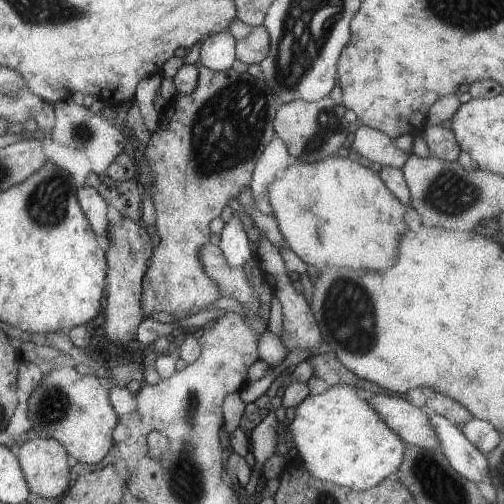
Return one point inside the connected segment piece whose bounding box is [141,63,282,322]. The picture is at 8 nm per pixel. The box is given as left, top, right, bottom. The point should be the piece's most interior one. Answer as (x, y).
(203, 152)

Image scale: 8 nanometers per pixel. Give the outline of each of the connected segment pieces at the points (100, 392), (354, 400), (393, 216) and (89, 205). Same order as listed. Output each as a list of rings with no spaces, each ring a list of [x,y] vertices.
[[[57,365],[41,377],[27,399],[27,416],[31,429],[42,439],[55,439],[77,462],[99,462],[113,444],[111,431],[117,415],[108,399],[109,390],[98,376],[81,375],[75,367]]]
[[[338,384],[293,406],[294,416],[287,425],[288,442],[313,480],[363,491],[376,486],[401,464],[407,444],[381,422],[366,400],[366,394],[356,388]]]
[[[343,152],[329,154],[315,163],[292,159],[282,175],[269,182],[267,198],[285,244],[303,263],[316,269],[333,266],[352,270],[367,268],[377,272],[387,270],[395,259],[397,238],[407,229],[403,222],[406,208],[385,189],[378,173],[358,162],[351,162]]]
[[[89,186],[77,187],[77,203],[81,212],[89,223],[90,229],[104,245],[106,244],[109,222],[107,221],[107,208],[103,198]]]

